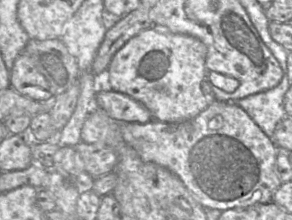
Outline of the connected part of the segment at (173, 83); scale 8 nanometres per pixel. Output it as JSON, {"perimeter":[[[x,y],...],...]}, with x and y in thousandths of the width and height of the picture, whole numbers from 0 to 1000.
{"perimeter":[[[517,123],[442,177],[394,241],[366,323],[336,336],[332,355],[373,405],[432,427],[483,468],[514,505],[521,545],[610,559],[668,536],[719,473],[688,405],[709,341],[705,255],[709,209],[678,173]]]}

